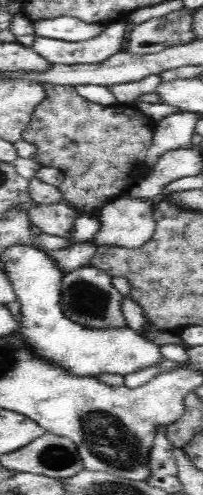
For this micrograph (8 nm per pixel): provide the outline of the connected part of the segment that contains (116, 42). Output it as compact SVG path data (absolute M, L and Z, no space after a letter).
M121 18L109 22L106 31L94 39L72 42L40 36L35 38L32 48L51 64L94 64L122 51L126 33L126 20Z

